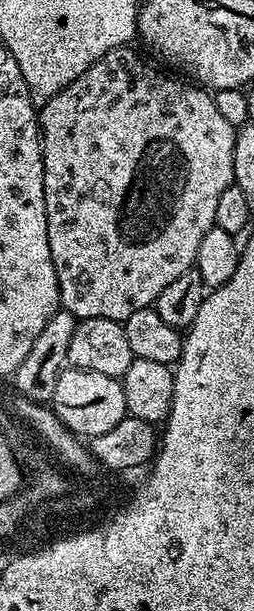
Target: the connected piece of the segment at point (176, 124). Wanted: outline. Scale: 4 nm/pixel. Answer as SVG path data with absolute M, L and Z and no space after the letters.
M123 47L108 51L80 79L72 79L68 87L61 89L48 99L40 109L40 136L42 138L42 162L44 163L44 207L48 215L48 247L52 251L52 263L56 267L58 300L61 308L67 309L75 319L99 317L123 323L141 309L149 309L154 300L184 271L195 268L200 239L215 228L216 202L224 187L234 183L232 151L234 150L235 126L229 125L220 115L213 96L205 88L189 80L177 81L157 73L134 47Z

